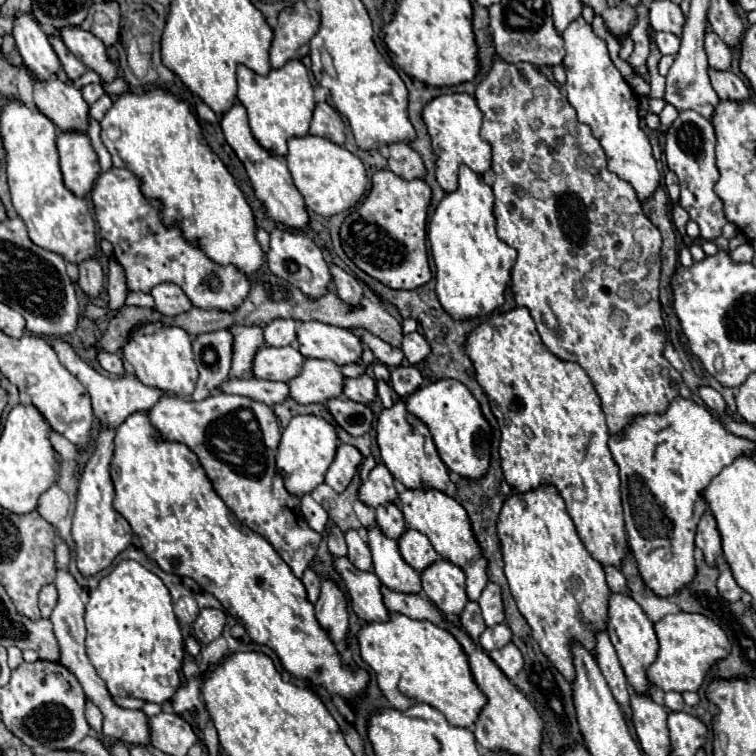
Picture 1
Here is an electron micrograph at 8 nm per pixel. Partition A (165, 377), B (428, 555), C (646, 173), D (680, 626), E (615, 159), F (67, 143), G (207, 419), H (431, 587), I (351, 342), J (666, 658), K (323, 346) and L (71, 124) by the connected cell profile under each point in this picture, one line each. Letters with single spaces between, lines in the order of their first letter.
A
B
C E
D J
F
G
H
I K
L

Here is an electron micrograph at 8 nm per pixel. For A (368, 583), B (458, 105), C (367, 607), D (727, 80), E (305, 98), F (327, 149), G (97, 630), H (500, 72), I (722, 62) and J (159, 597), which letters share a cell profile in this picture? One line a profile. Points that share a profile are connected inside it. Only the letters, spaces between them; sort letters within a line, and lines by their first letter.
A C
B
D
E
F
G J
H
I

